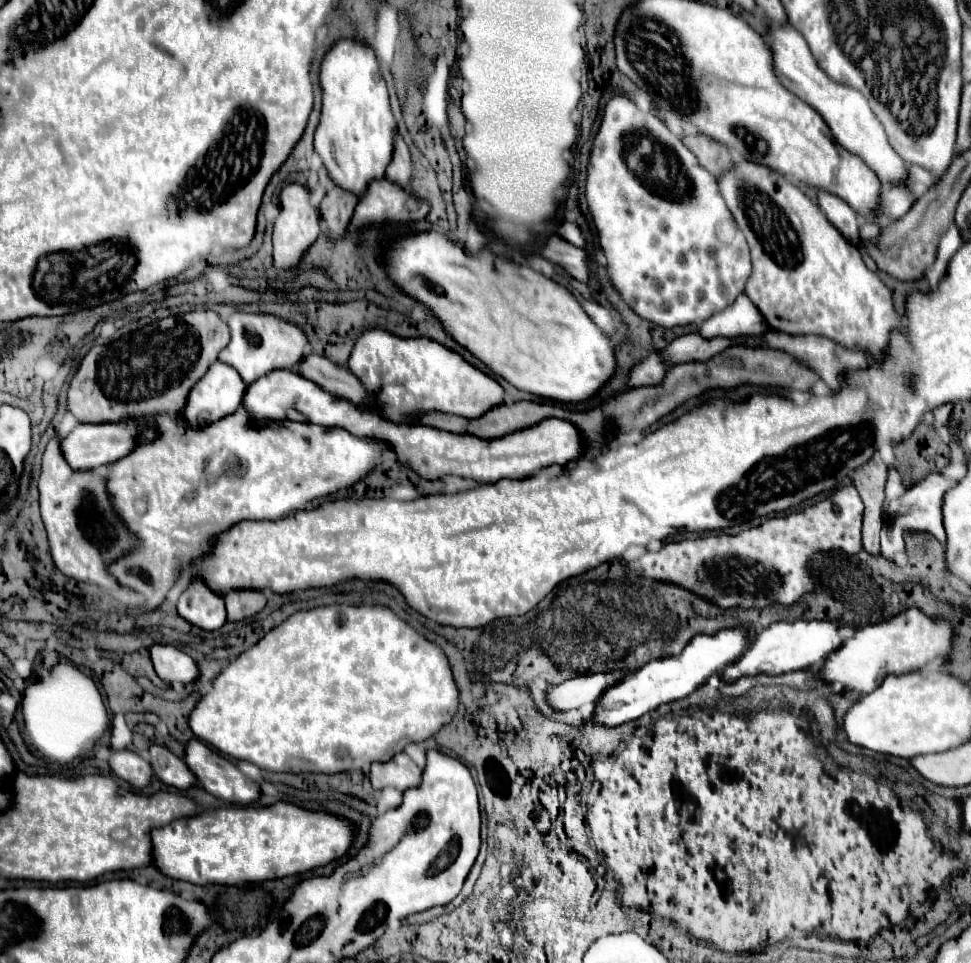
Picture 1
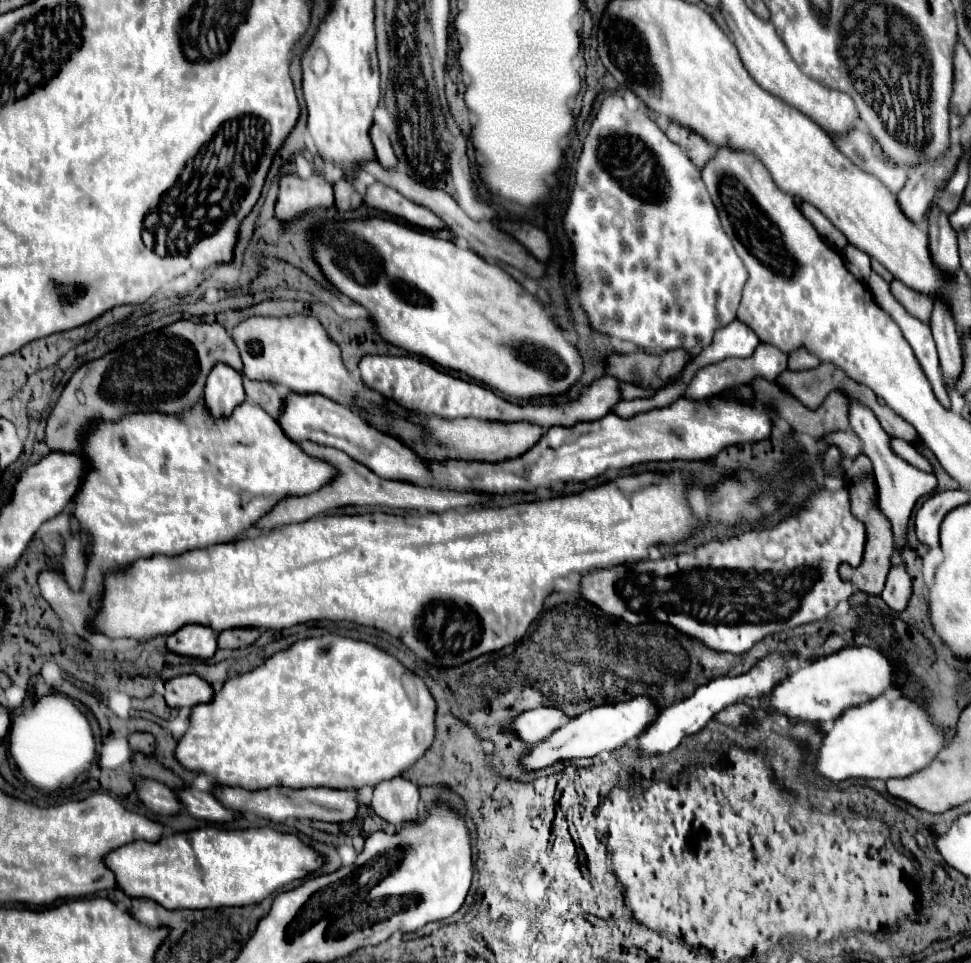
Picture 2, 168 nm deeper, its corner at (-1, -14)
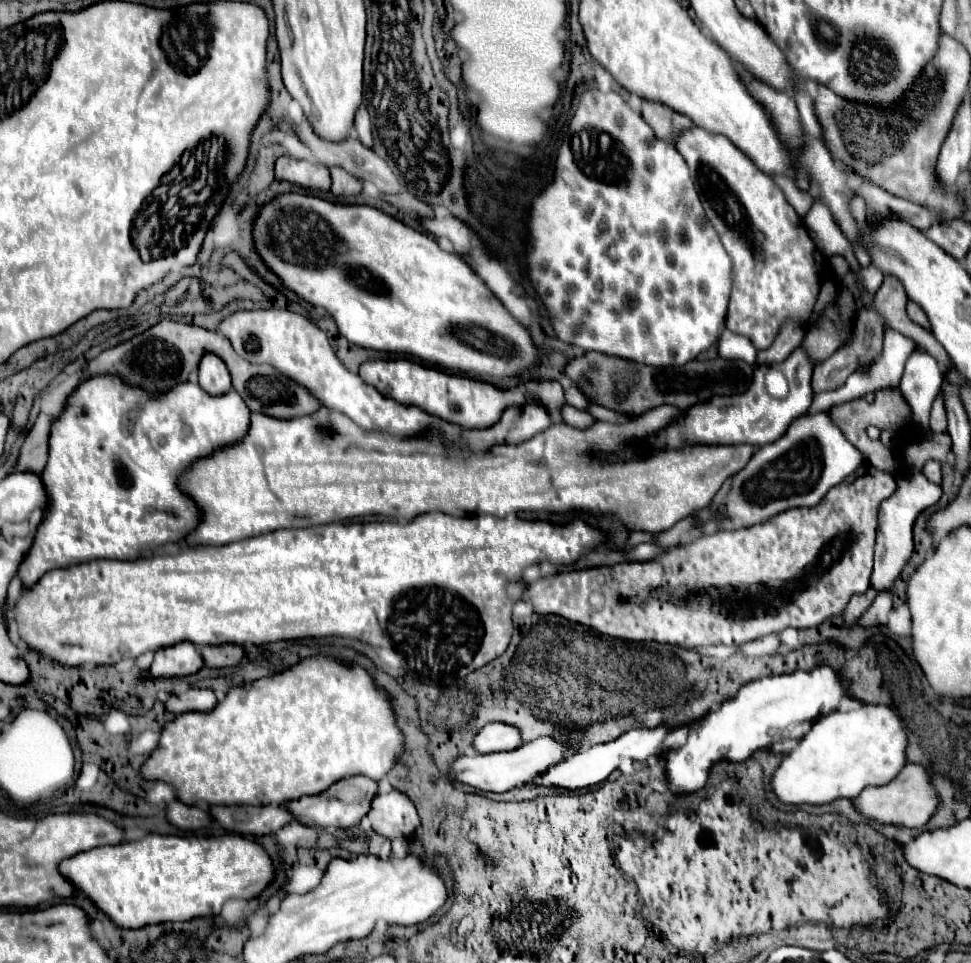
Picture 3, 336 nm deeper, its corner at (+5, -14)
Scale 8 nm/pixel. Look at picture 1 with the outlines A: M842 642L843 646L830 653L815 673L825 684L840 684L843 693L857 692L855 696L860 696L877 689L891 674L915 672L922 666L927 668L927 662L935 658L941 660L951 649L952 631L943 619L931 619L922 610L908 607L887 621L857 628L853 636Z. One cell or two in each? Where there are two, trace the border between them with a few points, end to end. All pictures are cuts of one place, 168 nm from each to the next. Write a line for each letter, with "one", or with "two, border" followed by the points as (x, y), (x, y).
A: one

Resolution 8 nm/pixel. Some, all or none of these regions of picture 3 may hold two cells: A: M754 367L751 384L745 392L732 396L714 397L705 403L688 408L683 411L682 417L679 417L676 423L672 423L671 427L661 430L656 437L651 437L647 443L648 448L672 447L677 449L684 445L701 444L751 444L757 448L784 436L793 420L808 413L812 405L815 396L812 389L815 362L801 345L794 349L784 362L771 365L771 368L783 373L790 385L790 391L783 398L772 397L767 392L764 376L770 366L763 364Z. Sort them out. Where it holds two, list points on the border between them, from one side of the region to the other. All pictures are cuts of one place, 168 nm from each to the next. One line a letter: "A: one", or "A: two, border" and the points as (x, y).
A: one

